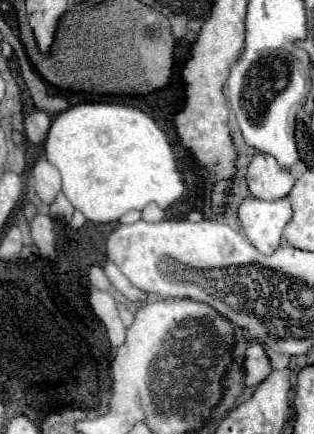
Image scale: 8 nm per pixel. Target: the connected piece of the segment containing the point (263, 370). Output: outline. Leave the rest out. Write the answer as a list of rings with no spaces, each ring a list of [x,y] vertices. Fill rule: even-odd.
[[[252,341],[250,347],[246,349],[242,371],[244,371],[244,383],[246,383],[246,387],[254,387],[264,377],[268,377],[268,373],[270,373],[270,361],[268,361],[268,355],[266,355],[266,351],[262,349],[262,345],[258,341]]]

